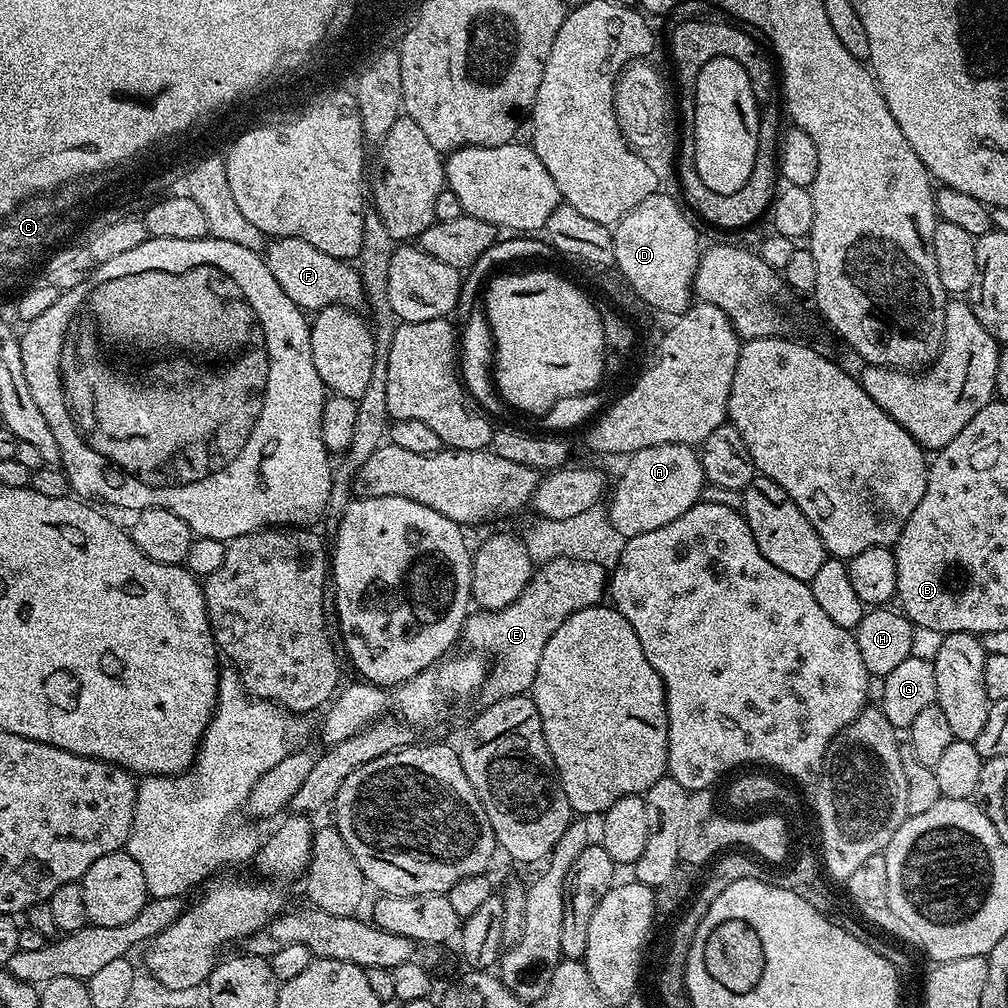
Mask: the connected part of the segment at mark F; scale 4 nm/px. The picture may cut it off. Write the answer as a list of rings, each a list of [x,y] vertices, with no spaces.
[[[278,236],[269,239],[266,244],[266,263],[270,274],[274,274],[274,282],[282,286],[286,298],[290,298],[290,302],[294,302],[305,313],[318,313],[331,304],[356,310],[361,307],[359,304],[365,303],[359,271],[347,260],[322,254],[322,250],[310,246],[310,242],[302,242],[302,238]]]

